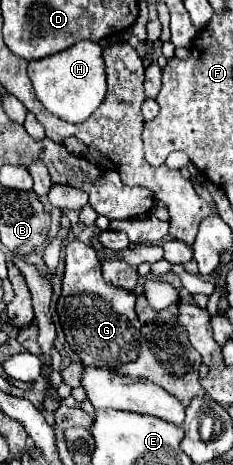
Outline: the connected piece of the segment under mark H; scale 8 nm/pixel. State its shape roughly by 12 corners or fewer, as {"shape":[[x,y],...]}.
{"shape":[[79,41],[29,63],[47,111],[83,123],[103,103],[103,49]]}

